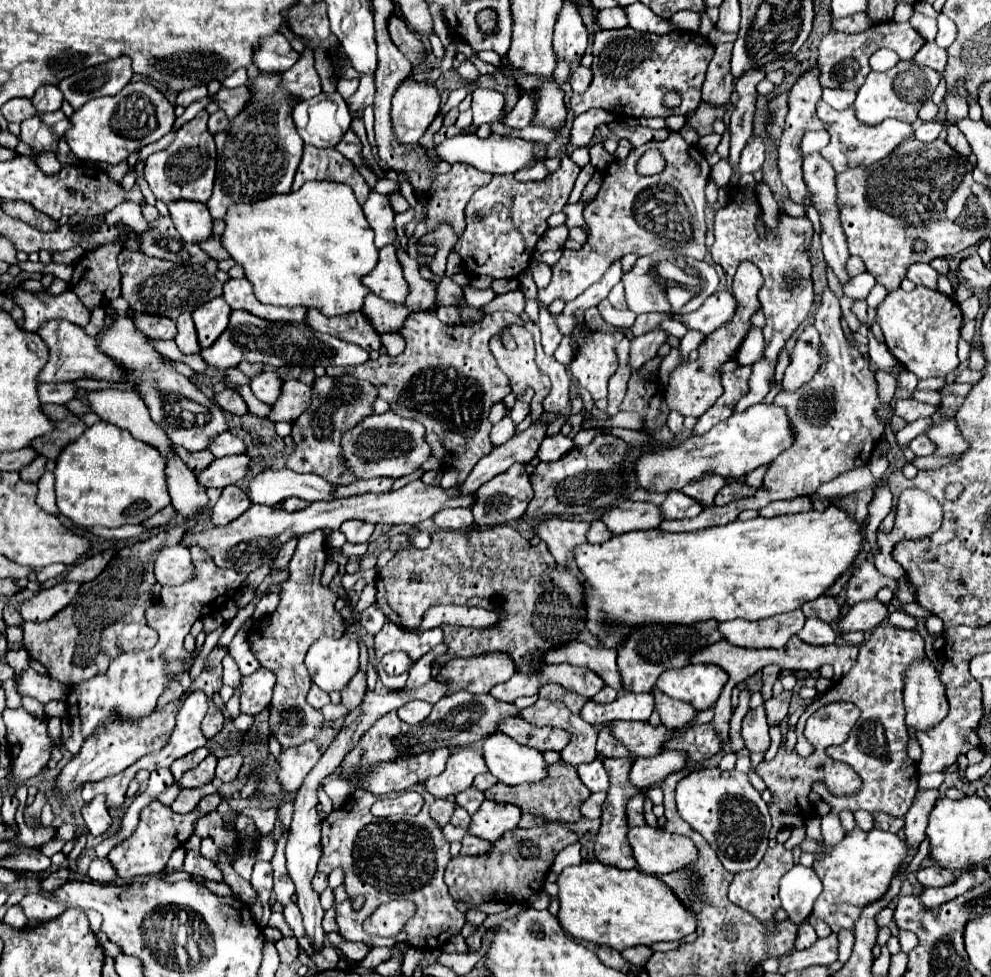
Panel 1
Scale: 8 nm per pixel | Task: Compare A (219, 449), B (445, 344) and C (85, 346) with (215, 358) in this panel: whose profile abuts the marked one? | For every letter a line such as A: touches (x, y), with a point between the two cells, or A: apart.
A: apart
B: touches (347, 366)
C: apart

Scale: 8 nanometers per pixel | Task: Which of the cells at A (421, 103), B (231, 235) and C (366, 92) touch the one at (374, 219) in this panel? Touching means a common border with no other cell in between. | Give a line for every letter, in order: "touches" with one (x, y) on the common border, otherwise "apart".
A: apart
B: touches (371, 227)
C: apart

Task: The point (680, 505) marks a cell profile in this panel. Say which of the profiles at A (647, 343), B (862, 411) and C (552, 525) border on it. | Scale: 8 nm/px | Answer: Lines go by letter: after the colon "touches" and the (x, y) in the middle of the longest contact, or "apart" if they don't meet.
A: apart
B: touches (685, 517)
C: apart

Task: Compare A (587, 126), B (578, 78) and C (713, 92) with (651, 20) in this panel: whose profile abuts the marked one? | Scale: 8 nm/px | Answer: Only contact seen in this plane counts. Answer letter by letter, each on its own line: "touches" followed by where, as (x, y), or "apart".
A: apart
B: apart
C: apart

